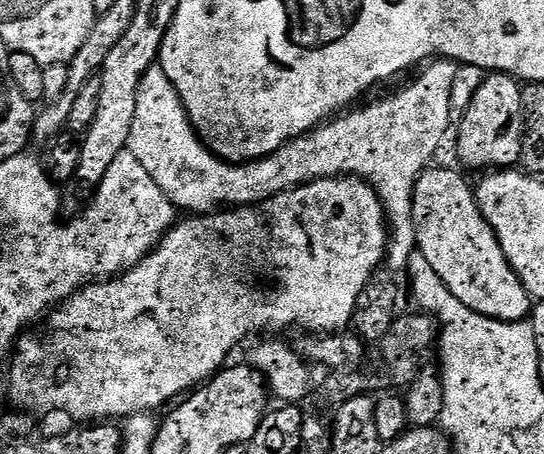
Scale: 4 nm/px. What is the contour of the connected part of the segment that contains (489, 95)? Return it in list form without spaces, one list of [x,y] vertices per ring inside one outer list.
[[[490,73],[474,91],[462,120],[457,120],[458,159],[463,168],[471,167],[477,173],[495,169],[510,169],[522,157],[522,87],[512,75]]]

